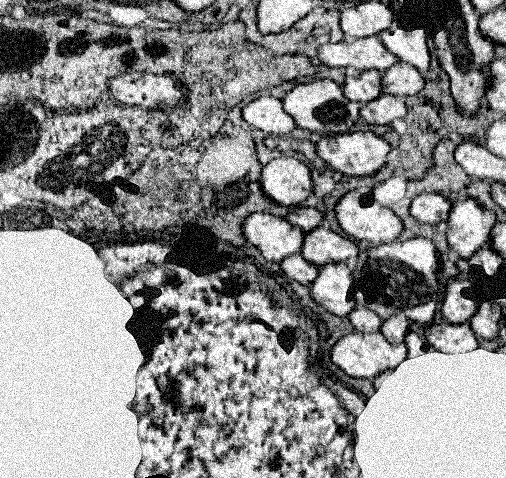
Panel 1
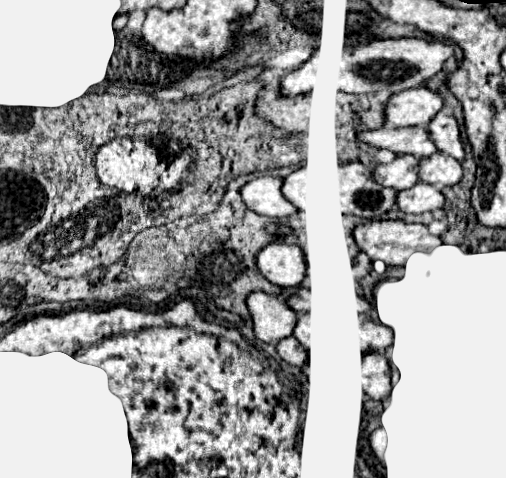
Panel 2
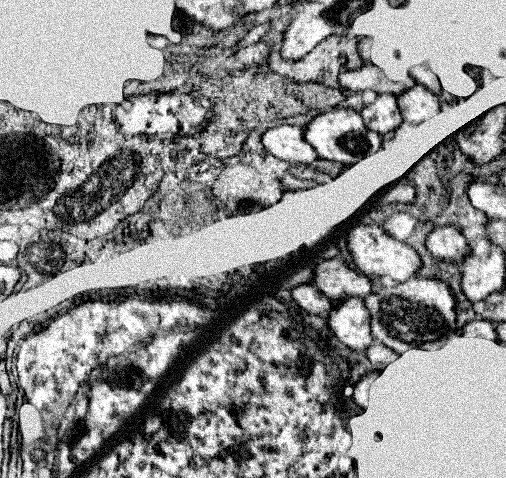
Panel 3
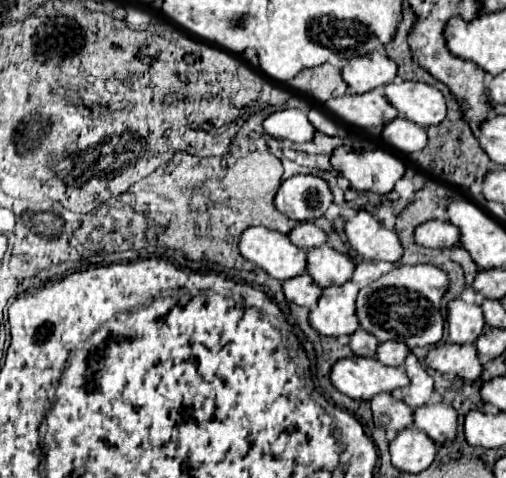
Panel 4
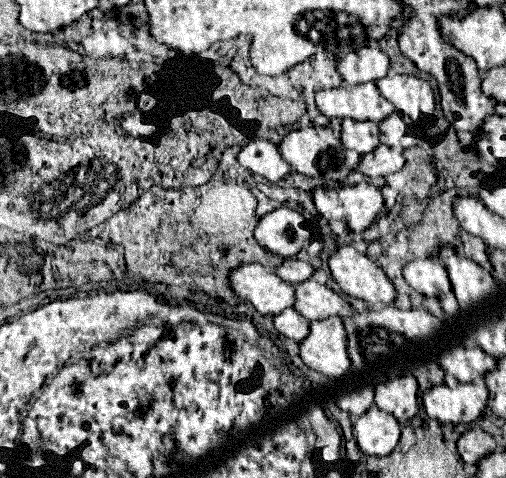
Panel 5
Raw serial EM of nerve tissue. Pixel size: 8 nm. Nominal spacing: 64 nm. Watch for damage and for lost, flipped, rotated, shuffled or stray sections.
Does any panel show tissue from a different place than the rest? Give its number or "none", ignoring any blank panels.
none

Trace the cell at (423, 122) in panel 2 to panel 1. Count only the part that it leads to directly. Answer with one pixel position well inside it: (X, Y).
(373, 17)

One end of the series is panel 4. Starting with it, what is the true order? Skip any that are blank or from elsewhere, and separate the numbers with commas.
4, 5, 1, 3, 2

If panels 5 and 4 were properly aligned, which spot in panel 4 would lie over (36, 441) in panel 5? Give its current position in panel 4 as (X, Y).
(54, 421)

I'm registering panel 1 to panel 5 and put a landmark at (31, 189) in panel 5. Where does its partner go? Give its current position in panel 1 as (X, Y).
(34, 160)

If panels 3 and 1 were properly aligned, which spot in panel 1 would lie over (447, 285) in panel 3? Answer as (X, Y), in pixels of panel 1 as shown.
(436, 249)

